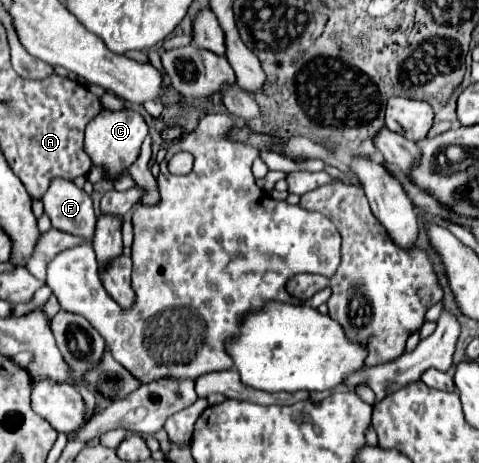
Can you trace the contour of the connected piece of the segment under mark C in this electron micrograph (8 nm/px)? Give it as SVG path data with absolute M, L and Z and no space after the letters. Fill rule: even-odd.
M102 108L102 112L86 126L84 148L88 150L88 156L92 158L92 162L104 166L108 170L108 178L114 180L138 158L138 152L146 134L148 134L148 124L140 112L130 108L124 108L124 110Z

